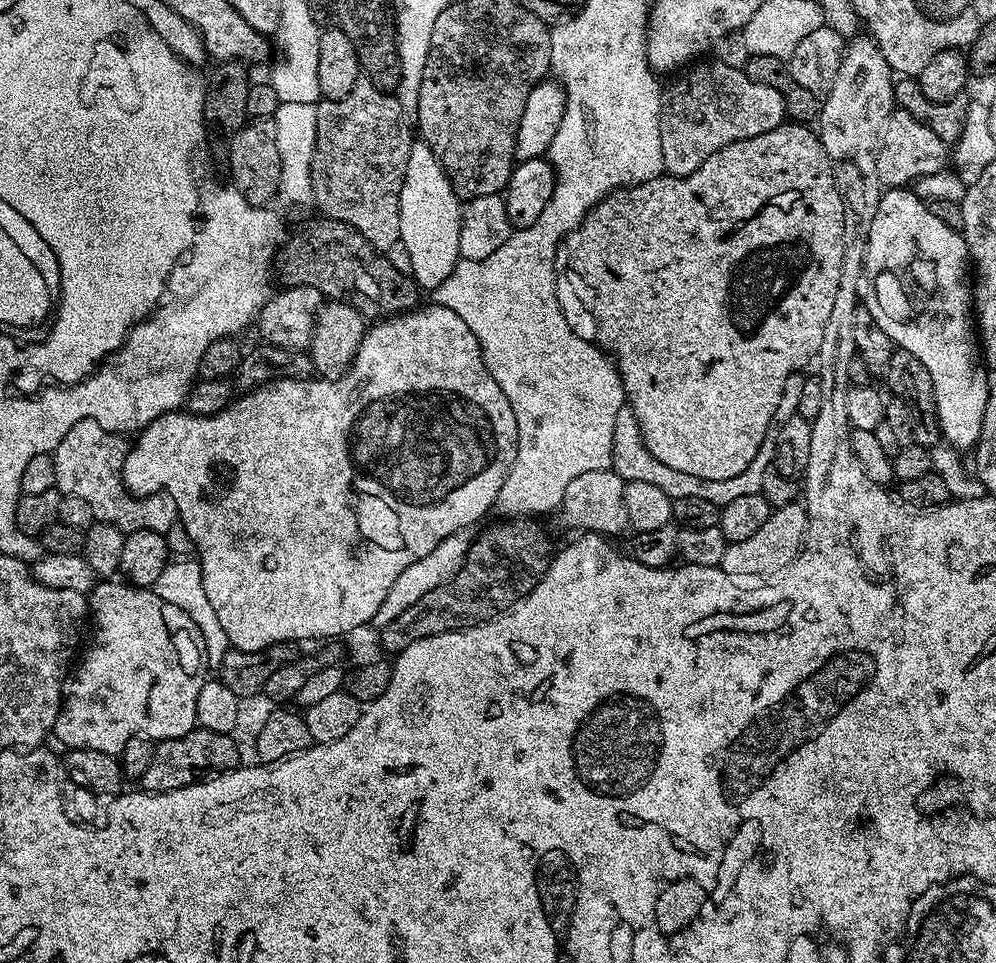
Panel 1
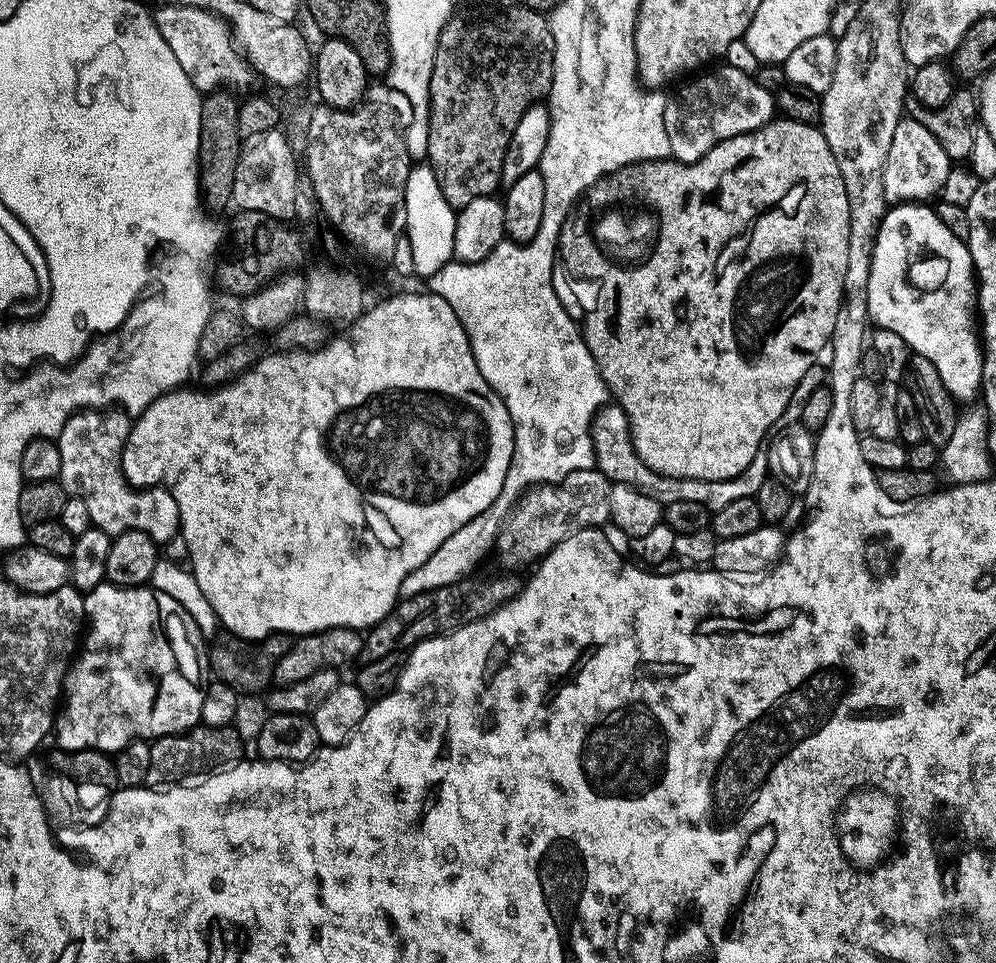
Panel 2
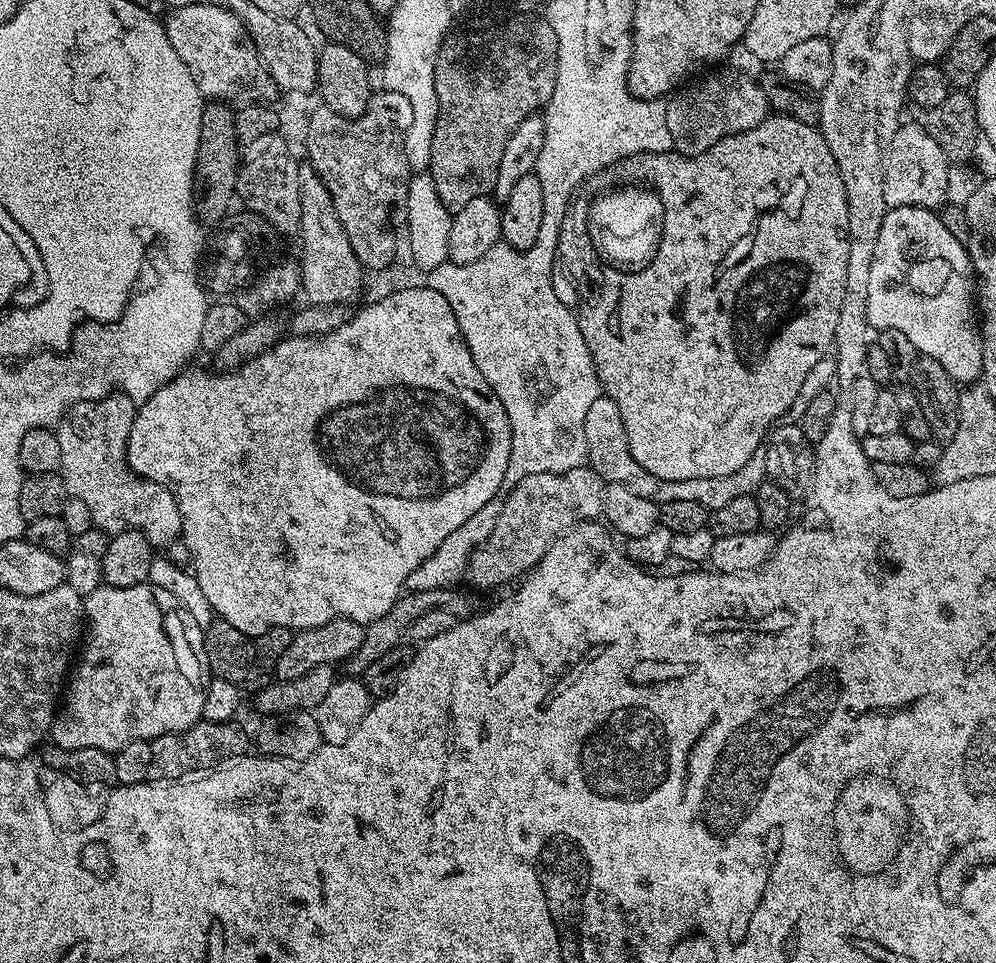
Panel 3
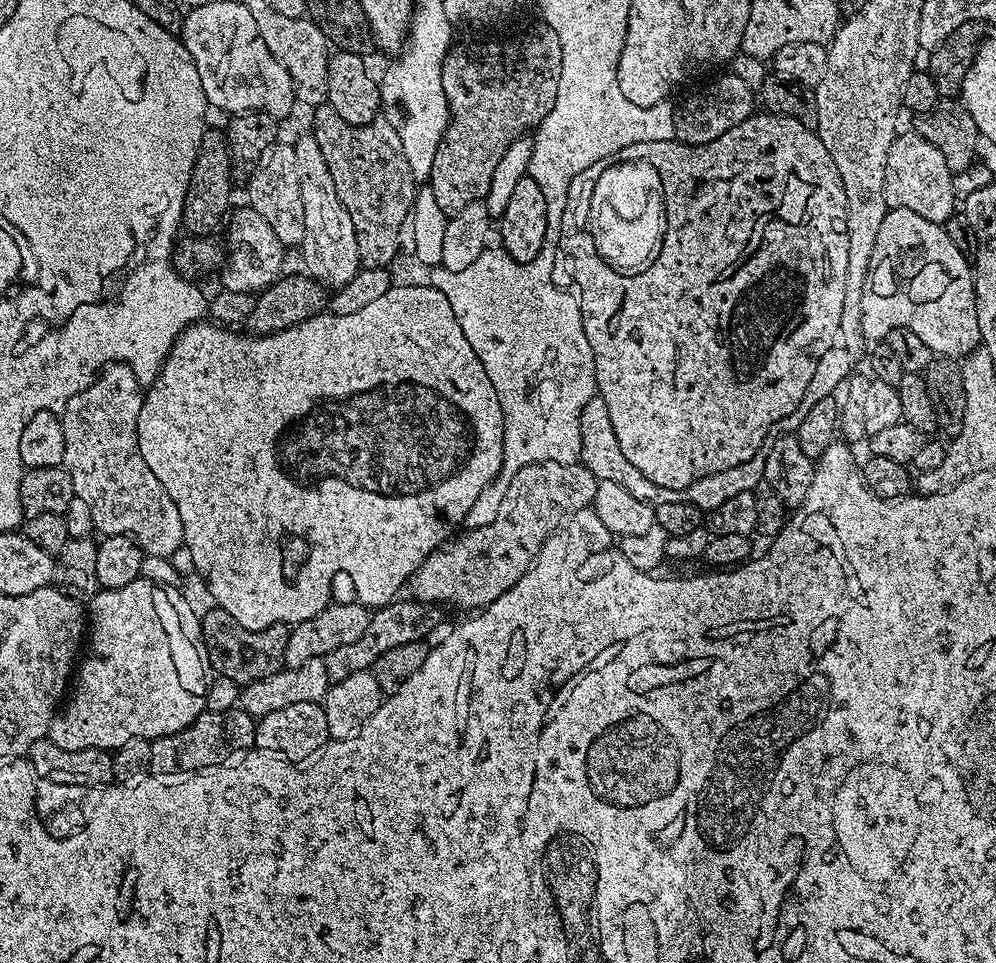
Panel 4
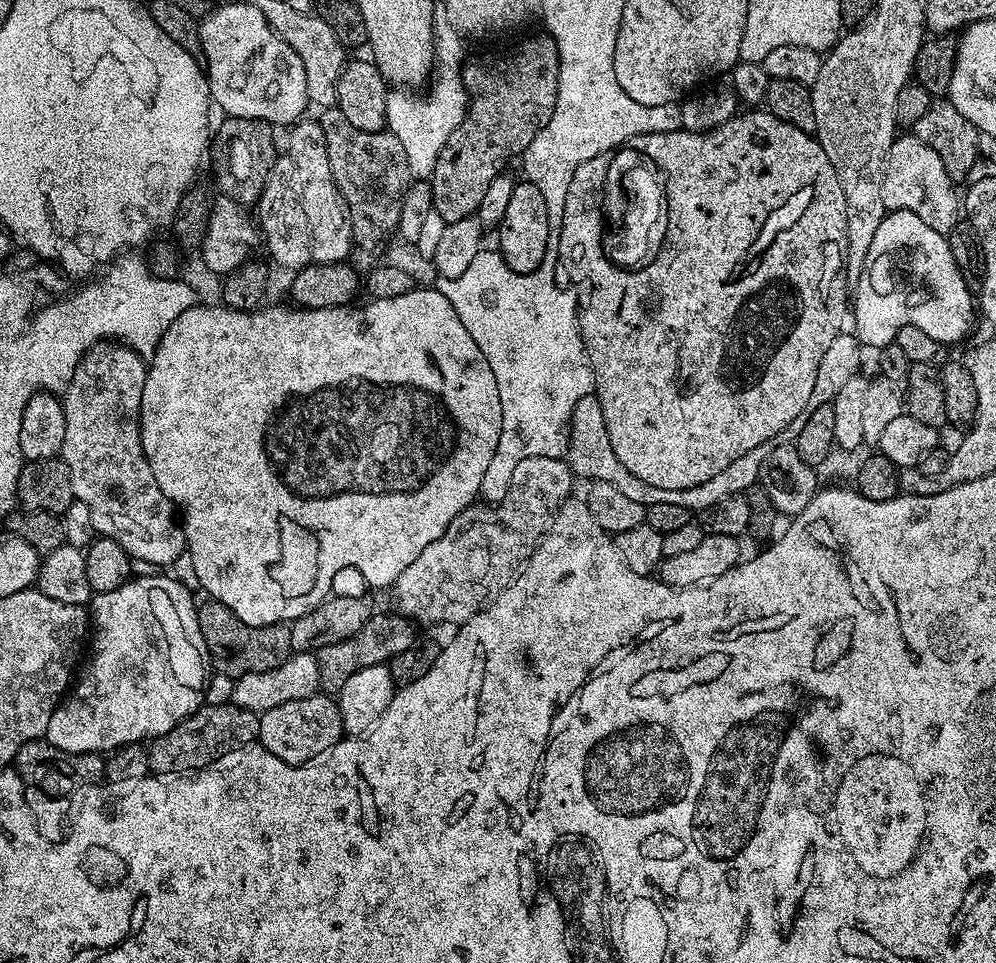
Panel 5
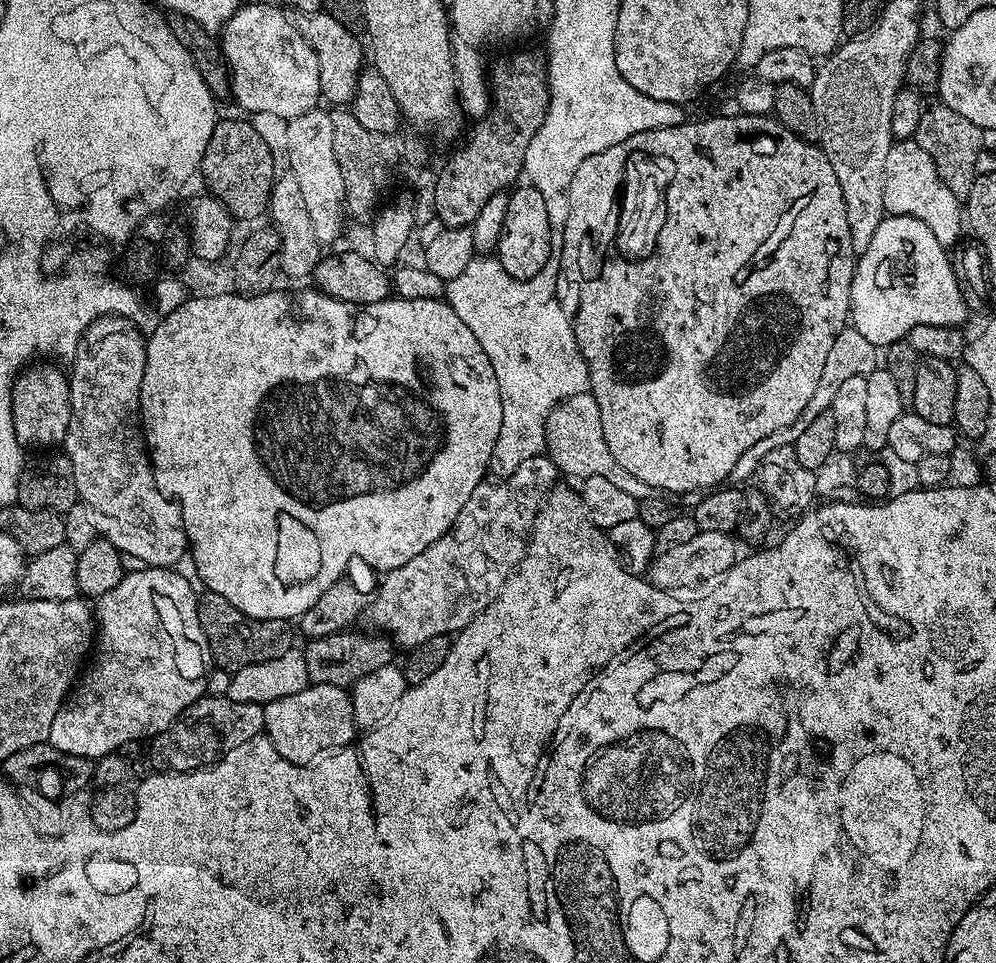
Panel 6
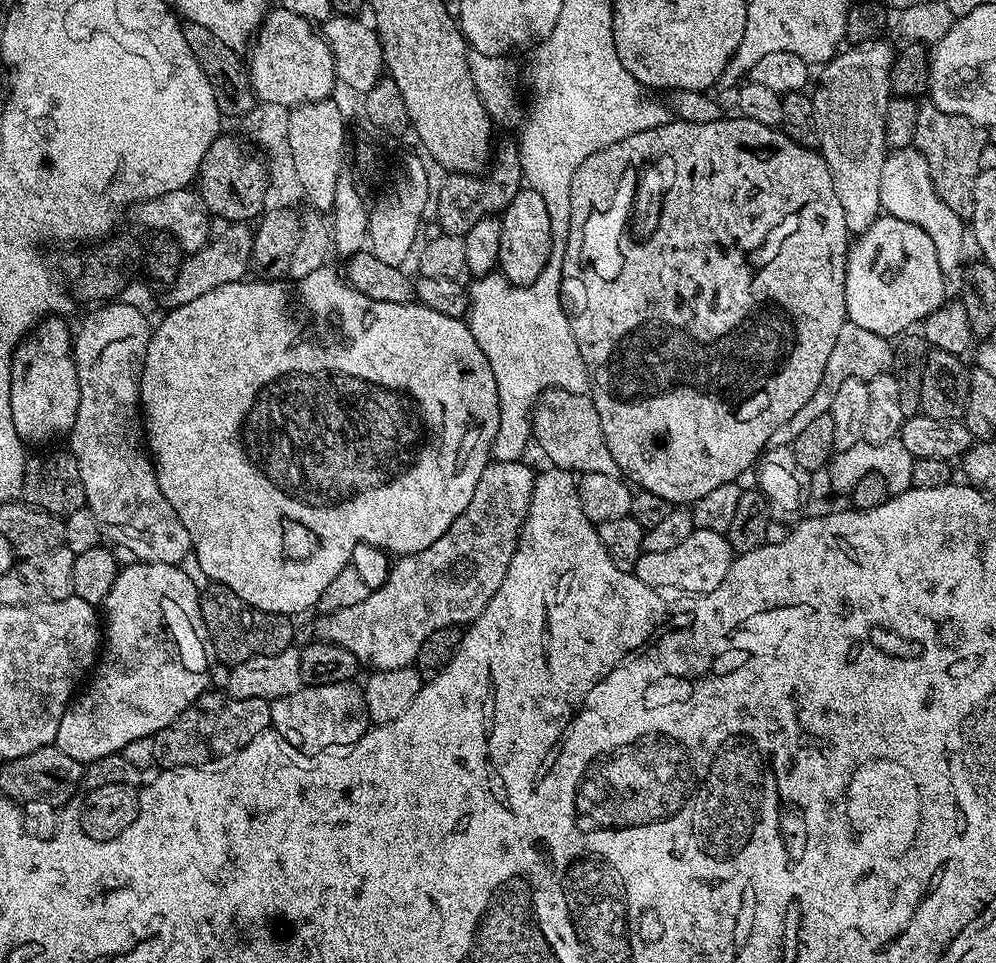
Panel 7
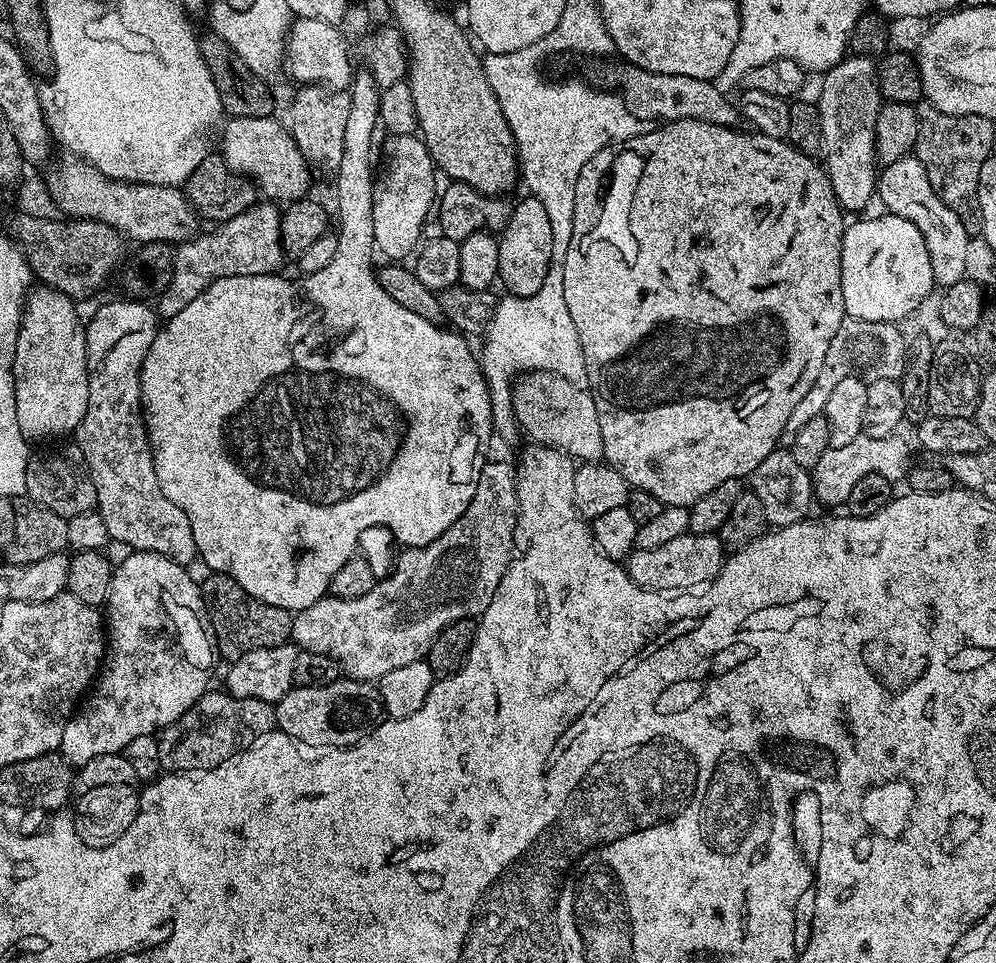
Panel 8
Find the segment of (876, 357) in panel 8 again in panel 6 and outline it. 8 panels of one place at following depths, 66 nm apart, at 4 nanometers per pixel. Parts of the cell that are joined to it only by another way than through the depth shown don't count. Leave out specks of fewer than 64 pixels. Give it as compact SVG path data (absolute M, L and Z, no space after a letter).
M844 327L838 334L838 338L834 338L834 346L830 346L830 354L822 369L822 378L818 378L818 387L810 397L810 402L806 402L806 410L802 410L802 414L798 414L798 418L794 418L794 422L790 422L790 426L782 426L782 430L774 430L774 434L766 434L766 438L762 438L762 442L754 442L754 446L750 446L750 450L746 450L746 454L742 454L742 458L738 458L731 479L733 481L748 480L751 476L753 479L760 471L762 458L766 458L766 454L770 454L770 450L778 450L778 446L787 444L793 445L802 430L806 429L806 426L810 425L810 422L814 421L818 414L831 409L834 394L838 394L838 386L842 386L842 382L846 382L846 378L867 377L878 368L876 352L878 352L877 345L866 342L866 338L862 338L862 334L858 334L856 328Z

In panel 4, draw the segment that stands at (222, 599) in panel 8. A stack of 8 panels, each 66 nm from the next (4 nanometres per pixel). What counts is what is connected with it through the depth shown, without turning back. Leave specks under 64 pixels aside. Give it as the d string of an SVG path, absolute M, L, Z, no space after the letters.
M215 606L209 608L208 613L200 616L200 638L207 667L215 675L230 678L230 682L243 686L280 672L284 667L289 625L275 624L262 630L246 630L246 626L234 622L226 610Z

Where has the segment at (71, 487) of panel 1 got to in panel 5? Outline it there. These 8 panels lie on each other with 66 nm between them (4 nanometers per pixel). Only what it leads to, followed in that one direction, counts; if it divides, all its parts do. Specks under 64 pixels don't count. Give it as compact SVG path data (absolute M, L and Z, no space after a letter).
M101 342L95 344L85 352L80 364L76 367L76 373L72 380L67 381L66 391L62 396L64 413L66 414L66 438L62 442L60 456L66 462L70 470L70 482L72 483L72 495L77 500L86 502L90 509L90 515L94 518L94 526L100 536L109 536L114 542L118 542L127 550L133 560L142 562L154 562L157 566L171 566L176 558L186 550L184 542L184 530L181 521L178 519L177 509L172 501L162 494L162 486L154 478L154 470L150 470L150 462L142 450L142 438L140 437L140 407L142 406L142 386L146 386L146 374L148 366L145 357L139 356L133 348L119 342Z

